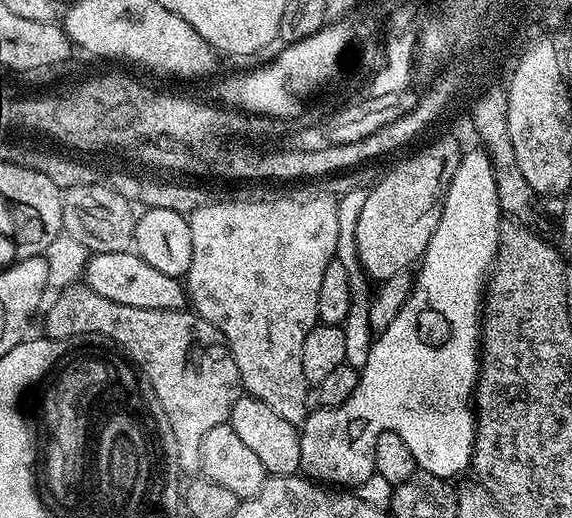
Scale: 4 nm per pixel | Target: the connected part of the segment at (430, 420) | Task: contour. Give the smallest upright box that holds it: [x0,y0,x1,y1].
[300,147,503,487]

